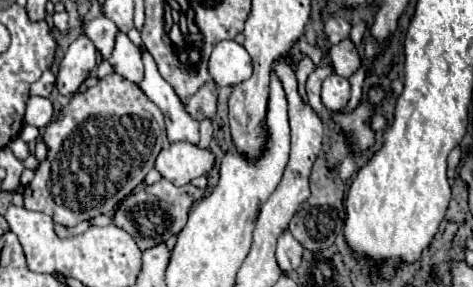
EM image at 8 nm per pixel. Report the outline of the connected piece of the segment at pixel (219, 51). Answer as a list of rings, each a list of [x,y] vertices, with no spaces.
[[[224,40],[214,46],[208,68],[218,86],[236,86],[250,78],[252,60],[244,46],[234,40]]]

